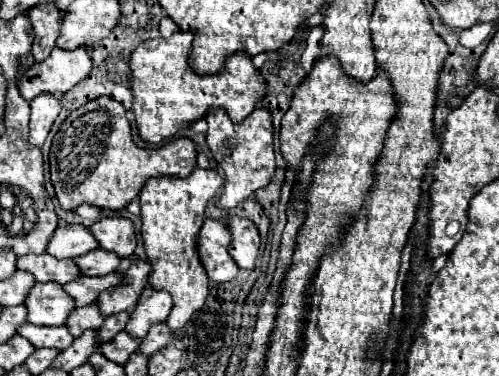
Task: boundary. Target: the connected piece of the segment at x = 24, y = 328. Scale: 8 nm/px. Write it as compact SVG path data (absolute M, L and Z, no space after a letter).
M24 323L16 329L16 333L28 339L34 347L54 347L58 351L66 349L74 339L64 325L62 327L38 327L38 325Z

